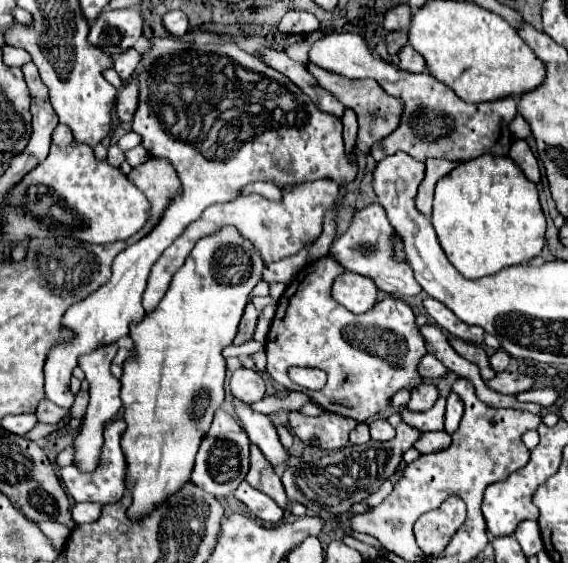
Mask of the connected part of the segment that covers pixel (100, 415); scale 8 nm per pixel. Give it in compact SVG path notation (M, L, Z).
M116 343L114 345L108 345L108 347L100 347L88 355L82 355L78 359L80 367L84 369L86 373L86 381L90 383L90 405L88 405L88 411L86 411L86 417L84 417L84 423L78 431L78 435L74 437L74 461L72 465L78 467L82 473L92 473L98 463L100 463L100 451L102 451L102 445L104 445L104 425L116 417L116 413L122 409L122 399L120 399L120 381L110 373L110 363L116 355Z

